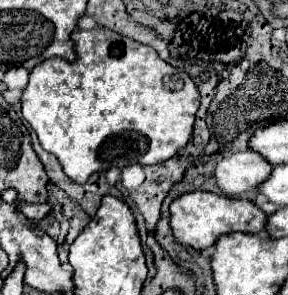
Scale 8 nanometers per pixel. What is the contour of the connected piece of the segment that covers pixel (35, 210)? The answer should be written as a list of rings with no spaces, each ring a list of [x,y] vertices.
[[[16,202],[16,208],[20,210],[20,212],[24,212],[26,216],[28,216],[28,220],[34,220],[34,222],[38,222],[38,220],[42,220],[48,212],[50,212],[50,208],[48,208],[48,204],[28,204],[28,202]]]

